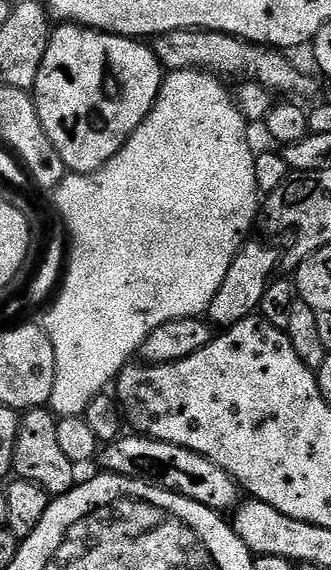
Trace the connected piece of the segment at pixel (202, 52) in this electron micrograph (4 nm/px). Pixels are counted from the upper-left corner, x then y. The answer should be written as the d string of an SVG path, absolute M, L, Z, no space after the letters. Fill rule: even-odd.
M187 28L186 30L170 30L166 34L155 37L150 47L155 52L158 62L168 72L181 72L191 68L199 68L202 72L210 72L214 76L229 78L240 76L245 81L256 81L273 93L285 92L285 97L300 98L312 92L312 80L304 72L299 72L283 51L269 48L267 44L252 44L249 40L241 40L225 32L211 32L205 28Z

